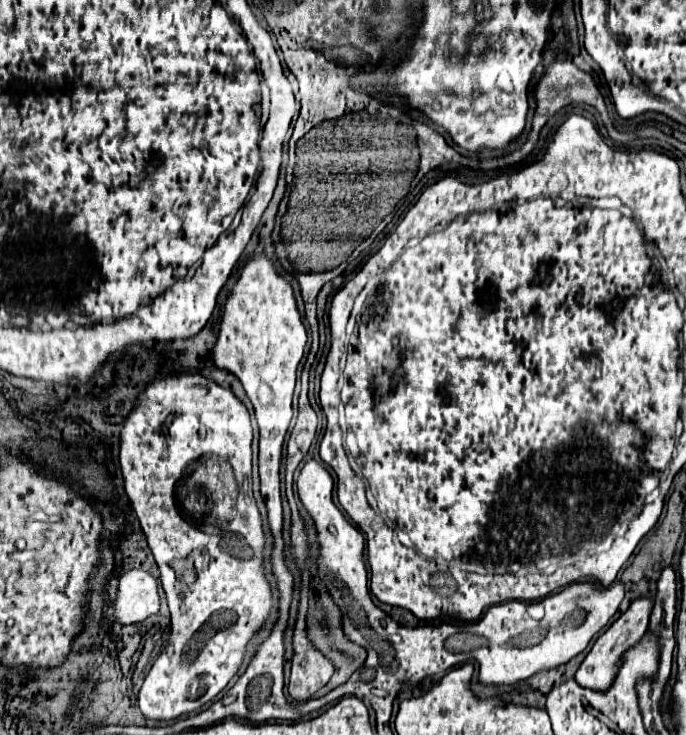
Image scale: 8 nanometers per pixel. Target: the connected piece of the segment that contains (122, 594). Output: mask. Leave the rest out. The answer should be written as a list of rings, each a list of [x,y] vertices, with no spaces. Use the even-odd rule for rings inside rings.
[[[129,570],[119,578],[117,600],[113,604],[115,620],[121,624],[143,622],[159,612],[159,594],[155,578],[145,570]]]

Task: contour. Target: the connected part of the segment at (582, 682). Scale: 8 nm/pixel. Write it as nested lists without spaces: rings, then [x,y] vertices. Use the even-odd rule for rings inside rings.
[[[647,598],[635,600],[635,602],[629,606],[629,610],[627,610],[625,614],[621,614],[621,618],[617,618],[617,620],[609,626],[609,630],[603,632],[603,634],[597,638],[597,642],[595,642],[593,648],[591,648],[591,652],[587,654],[587,658],[583,660],[583,664],[579,666],[579,670],[577,670],[577,674],[575,674],[575,682],[577,682],[579,686],[591,688],[591,690],[599,690],[599,692],[607,692],[607,690],[613,686],[613,682],[615,682],[615,678],[617,678],[617,674],[619,674],[619,668],[621,668],[621,664],[623,664],[623,654],[625,654],[629,648],[633,648],[633,646],[643,638],[643,634],[647,632],[651,606],[653,606],[653,602],[647,600]]]

